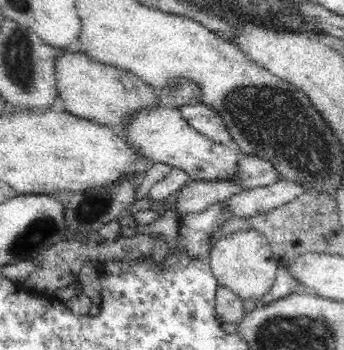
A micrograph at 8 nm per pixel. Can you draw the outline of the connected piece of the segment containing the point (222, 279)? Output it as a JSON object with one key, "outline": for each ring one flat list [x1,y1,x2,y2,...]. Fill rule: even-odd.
{"outline":[[254,229,231,233,227,237,221,237,215,245,209,249,208,266,216,279,218,287,231,290,241,301,251,301,258,304,259,299,269,293,269,289,275,285,277,269,281,265,272,256,269,242]]}

